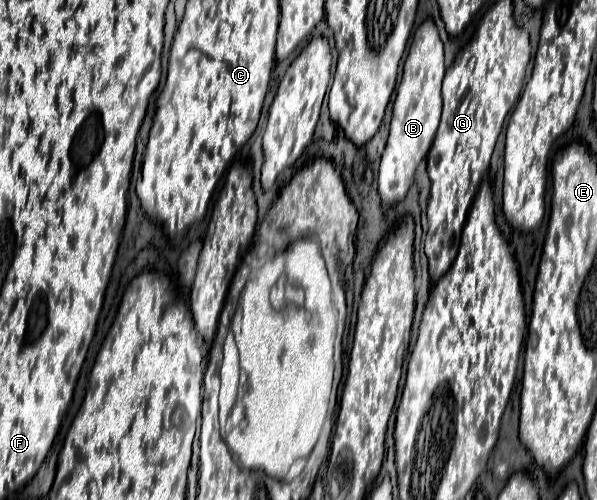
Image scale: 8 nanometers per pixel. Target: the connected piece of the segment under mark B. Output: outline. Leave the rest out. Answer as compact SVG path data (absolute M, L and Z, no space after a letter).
M426 18L414 32L412 44L408 50L408 58L404 62L402 82L396 92L394 108L392 108L392 122L390 122L390 136L386 142L386 150L380 162L378 174L378 192L382 204L390 208L392 204L404 200L408 188L414 182L414 172L420 160L428 154L430 144L434 140L440 110L442 110L442 96L440 86L444 78L444 48L438 36L438 28L432 18Z

